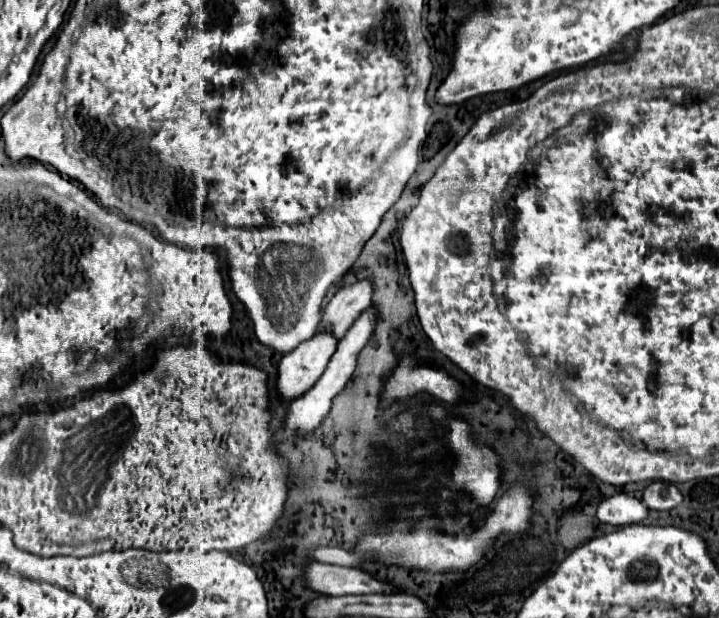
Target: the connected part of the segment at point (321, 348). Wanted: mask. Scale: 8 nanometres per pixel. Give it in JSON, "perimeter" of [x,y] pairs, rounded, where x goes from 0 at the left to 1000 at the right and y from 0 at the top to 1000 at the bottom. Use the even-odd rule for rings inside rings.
{"perimeter":[[[438,542],[427,555],[419,555],[410,568],[399,571],[388,587],[382,623],[391,649],[408,649],[427,636],[449,607],[466,565],[469,555],[460,555],[455,542]]]}

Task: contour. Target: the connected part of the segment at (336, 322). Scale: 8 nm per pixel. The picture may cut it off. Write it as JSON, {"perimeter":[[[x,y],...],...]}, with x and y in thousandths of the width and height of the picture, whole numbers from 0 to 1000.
{"perimeter":[[[497,455],[491,461],[474,464],[449,500],[449,513],[441,536],[455,536],[469,552],[477,549],[488,526],[497,519],[497,513],[516,494],[516,477],[519,461],[513,455]]]}

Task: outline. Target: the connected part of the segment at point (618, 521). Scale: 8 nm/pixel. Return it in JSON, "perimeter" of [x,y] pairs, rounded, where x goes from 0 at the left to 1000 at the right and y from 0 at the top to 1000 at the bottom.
{"perimeter":[[[858,798],[853,804],[844,804],[830,820],[830,840],[853,853],[892,846],[897,843],[897,837],[900,837],[900,820],[886,804],[872,798]]]}

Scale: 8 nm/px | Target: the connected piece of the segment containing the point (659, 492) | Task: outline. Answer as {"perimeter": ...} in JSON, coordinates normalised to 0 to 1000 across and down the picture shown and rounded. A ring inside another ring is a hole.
{"perimeter":[[[911,778],[903,782],[894,794],[894,811],[900,814],[903,824],[911,827],[930,827],[947,814],[947,798],[936,782],[928,778]]]}

